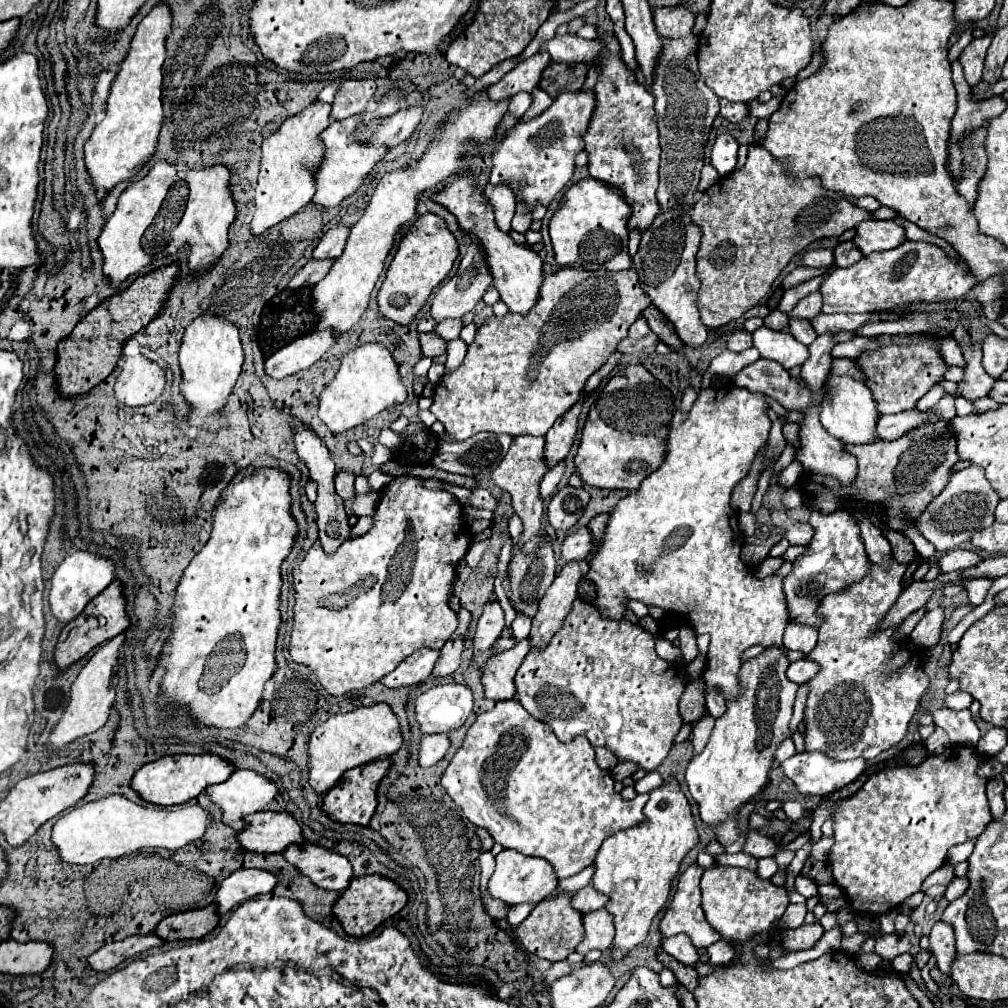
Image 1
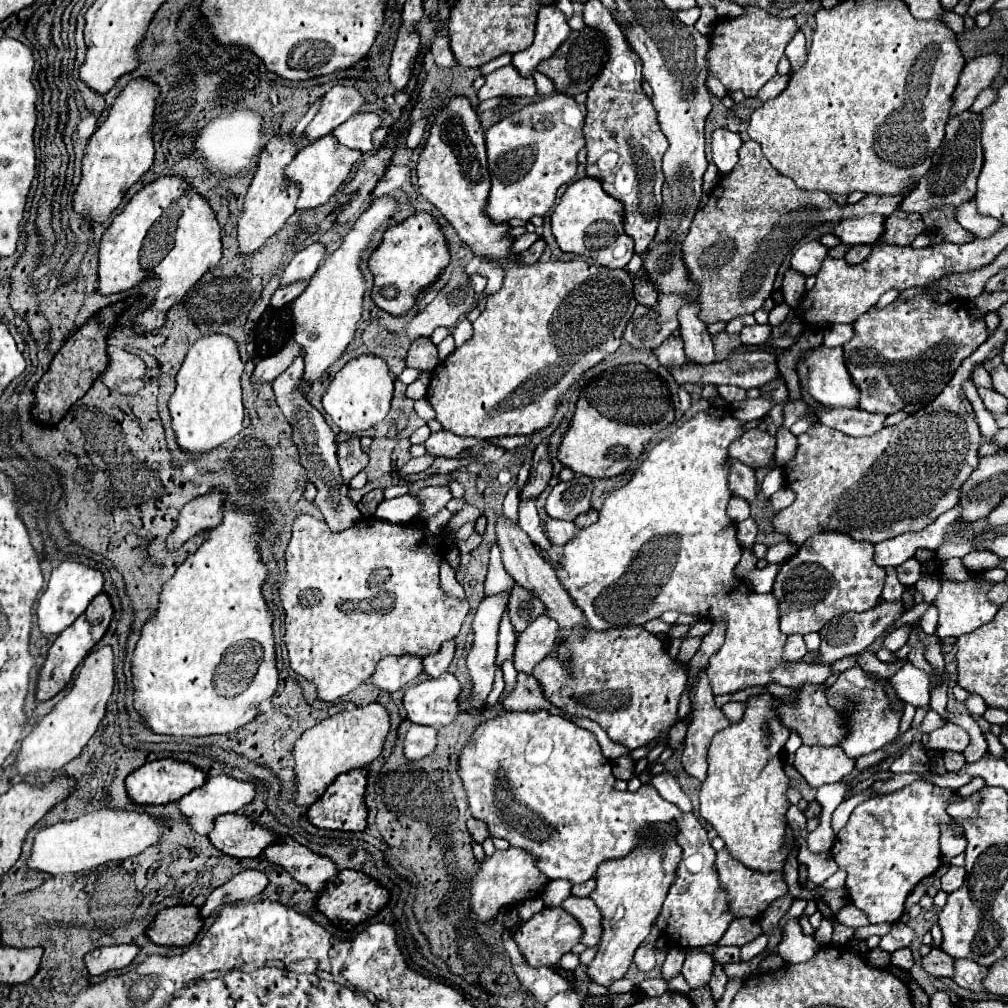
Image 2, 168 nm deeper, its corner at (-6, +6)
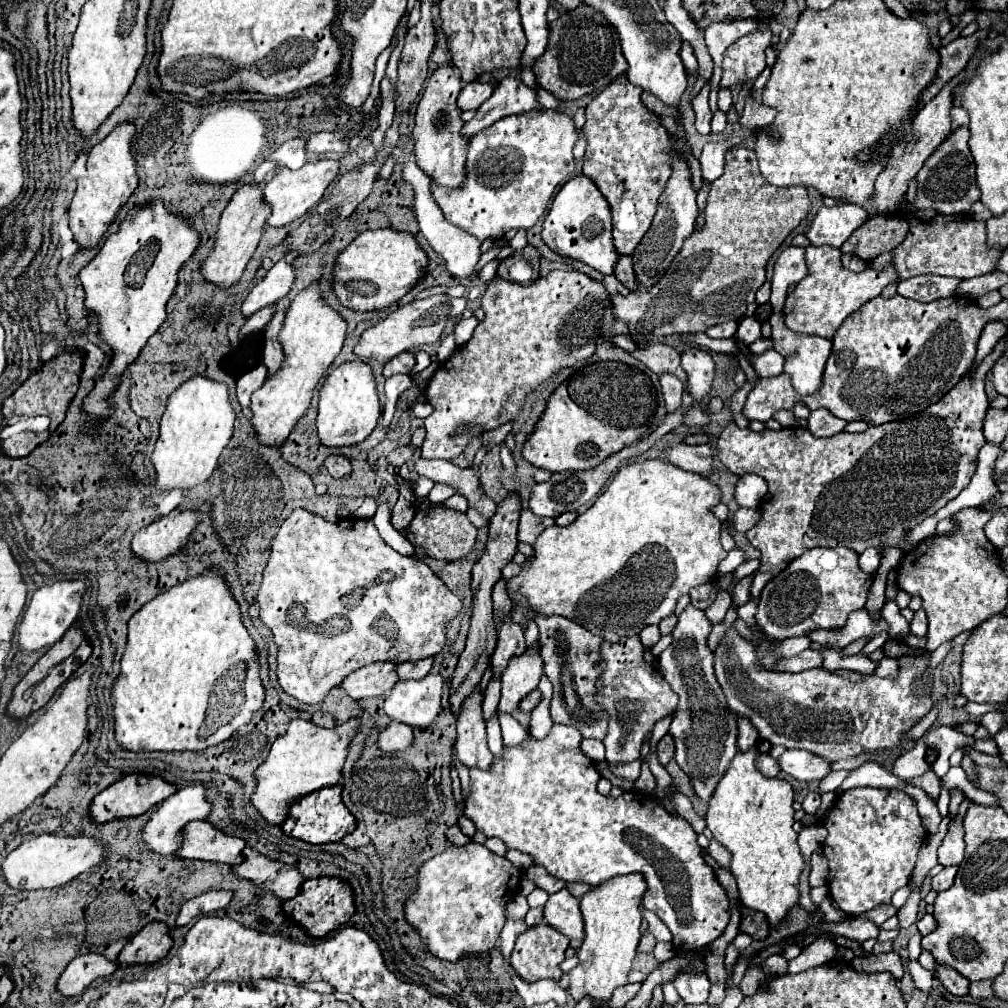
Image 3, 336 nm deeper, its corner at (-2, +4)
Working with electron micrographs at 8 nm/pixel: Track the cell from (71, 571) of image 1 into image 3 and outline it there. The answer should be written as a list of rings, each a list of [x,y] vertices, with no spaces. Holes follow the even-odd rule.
[[[80,579],[78,581],[48,581],[44,587],[40,587],[32,595],[30,605],[26,607],[22,615],[22,621],[18,627],[18,651],[22,655],[28,655],[60,641],[80,613],[84,591],[86,591],[86,585]]]

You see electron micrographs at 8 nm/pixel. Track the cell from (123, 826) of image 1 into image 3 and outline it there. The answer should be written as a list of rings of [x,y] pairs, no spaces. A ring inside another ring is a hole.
[[[40,835],[30,841],[22,841],[8,857],[2,861],[2,877],[12,889],[30,891],[30,889],[52,889],[66,885],[80,873],[96,867],[104,859],[104,845],[88,837],[64,837],[58,835]]]

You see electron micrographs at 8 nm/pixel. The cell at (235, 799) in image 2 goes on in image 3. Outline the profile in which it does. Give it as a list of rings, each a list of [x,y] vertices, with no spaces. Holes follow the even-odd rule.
[[[188,785],[180,791],[176,791],[174,795],[170,795],[168,799],[164,799],[140,831],[140,839],[146,843],[146,847],[158,855],[172,855],[174,849],[180,845],[178,831],[186,823],[190,823],[194,819],[206,819],[210,815],[210,803],[206,801],[204,795],[206,795],[206,789],[202,785]]]

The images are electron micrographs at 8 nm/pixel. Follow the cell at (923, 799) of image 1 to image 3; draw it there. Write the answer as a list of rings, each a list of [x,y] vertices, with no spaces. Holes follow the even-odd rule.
[[[848,789],[836,797],[820,825],[828,831],[822,843],[830,865],[828,891],[834,903],[850,917],[890,903],[894,891],[908,885],[916,855],[928,835],[918,819],[914,799],[898,789]]]

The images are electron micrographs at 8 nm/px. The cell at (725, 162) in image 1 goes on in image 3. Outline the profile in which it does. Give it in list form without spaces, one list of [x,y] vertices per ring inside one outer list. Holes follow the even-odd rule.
[[[728,139],[726,143],[708,143],[702,149],[700,155],[700,169],[702,169],[702,179],[704,181],[714,181],[722,175],[724,171],[724,153],[728,151],[728,147],[732,147],[736,141]]]

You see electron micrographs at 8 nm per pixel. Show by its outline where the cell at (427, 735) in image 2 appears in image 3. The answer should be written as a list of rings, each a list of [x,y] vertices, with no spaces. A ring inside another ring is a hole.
[[[390,721],[384,729],[378,731],[378,747],[386,753],[408,749],[412,745],[412,739],[414,739],[412,727],[396,721]]]

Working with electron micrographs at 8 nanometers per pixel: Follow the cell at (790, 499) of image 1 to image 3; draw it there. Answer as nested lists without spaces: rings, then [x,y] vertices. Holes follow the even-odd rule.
[[[738,509],[732,517],[732,521],[726,521],[728,529],[738,531],[738,533],[746,533],[748,529],[754,527],[754,523],[760,519],[760,509]]]

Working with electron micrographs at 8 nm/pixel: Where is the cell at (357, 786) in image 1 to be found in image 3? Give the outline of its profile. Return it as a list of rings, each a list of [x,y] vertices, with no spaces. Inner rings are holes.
[[[332,785],[332,787],[324,787],[320,791],[314,791],[310,795],[306,795],[304,799],[298,799],[296,803],[292,803],[292,807],[288,811],[288,819],[282,823],[282,831],[288,837],[302,839],[312,845],[334,843],[334,841],[340,841],[344,835],[352,833],[356,829],[356,819],[344,807],[340,791],[342,791],[340,785]]]

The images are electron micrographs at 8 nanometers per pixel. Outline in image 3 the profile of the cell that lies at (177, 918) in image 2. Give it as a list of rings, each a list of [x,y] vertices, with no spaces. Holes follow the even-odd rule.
[[[160,921],[148,923],[138,935],[134,935],[118,955],[118,967],[150,965],[166,957],[172,947],[168,927]]]

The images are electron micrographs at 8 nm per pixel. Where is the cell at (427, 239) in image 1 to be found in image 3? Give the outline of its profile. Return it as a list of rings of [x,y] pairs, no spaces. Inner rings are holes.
[[[378,229],[360,233],[346,249],[338,253],[332,271],[332,291],[338,301],[352,311],[374,311],[384,309],[390,303],[400,301],[424,275],[418,263],[426,263],[426,255],[408,233]]]

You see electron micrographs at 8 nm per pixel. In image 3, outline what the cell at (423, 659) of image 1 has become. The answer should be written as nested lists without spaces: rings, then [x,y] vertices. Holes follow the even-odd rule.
[[[372,663],[362,667],[360,671],[354,671],[344,679],[342,689],[352,699],[366,699],[366,697],[378,697],[384,695],[394,683],[398,681],[394,663]]]

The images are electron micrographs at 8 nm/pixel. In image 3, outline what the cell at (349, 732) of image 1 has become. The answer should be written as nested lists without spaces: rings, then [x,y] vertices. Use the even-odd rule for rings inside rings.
[[[294,719],[286,733],[280,735],[266,757],[266,761],[256,769],[256,789],[250,797],[250,803],[262,815],[268,825],[282,825],[288,817],[288,809],[296,799],[304,795],[332,787],[342,779],[342,767],[348,753],[348,743],[352,741],[358,729],[358,721],[350,719],[348,723],[336,725],[332,729],[324,729],[314,725],[312,721]]]

